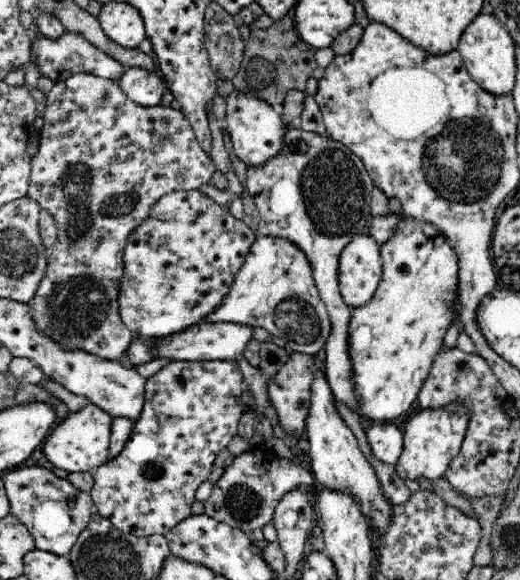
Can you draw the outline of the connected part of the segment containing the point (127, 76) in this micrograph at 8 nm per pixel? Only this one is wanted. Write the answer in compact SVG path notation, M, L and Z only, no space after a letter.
M127 67L117 83L132 101L143 107L160 105L168 90L164 81L155 73L139 67Z

